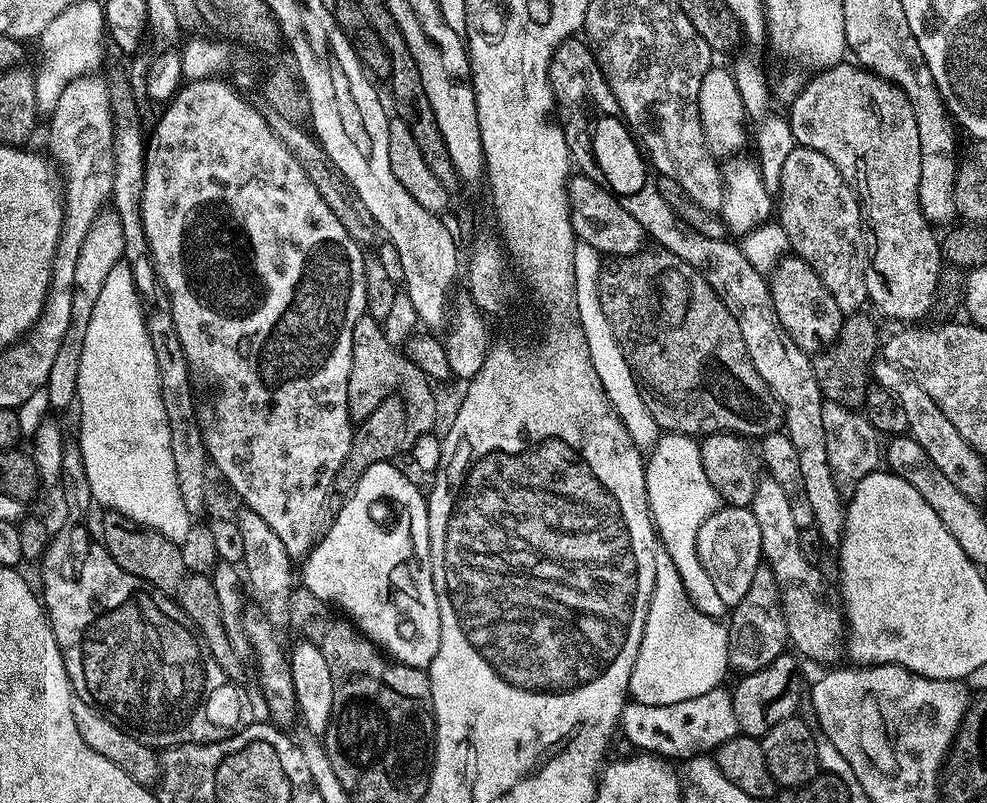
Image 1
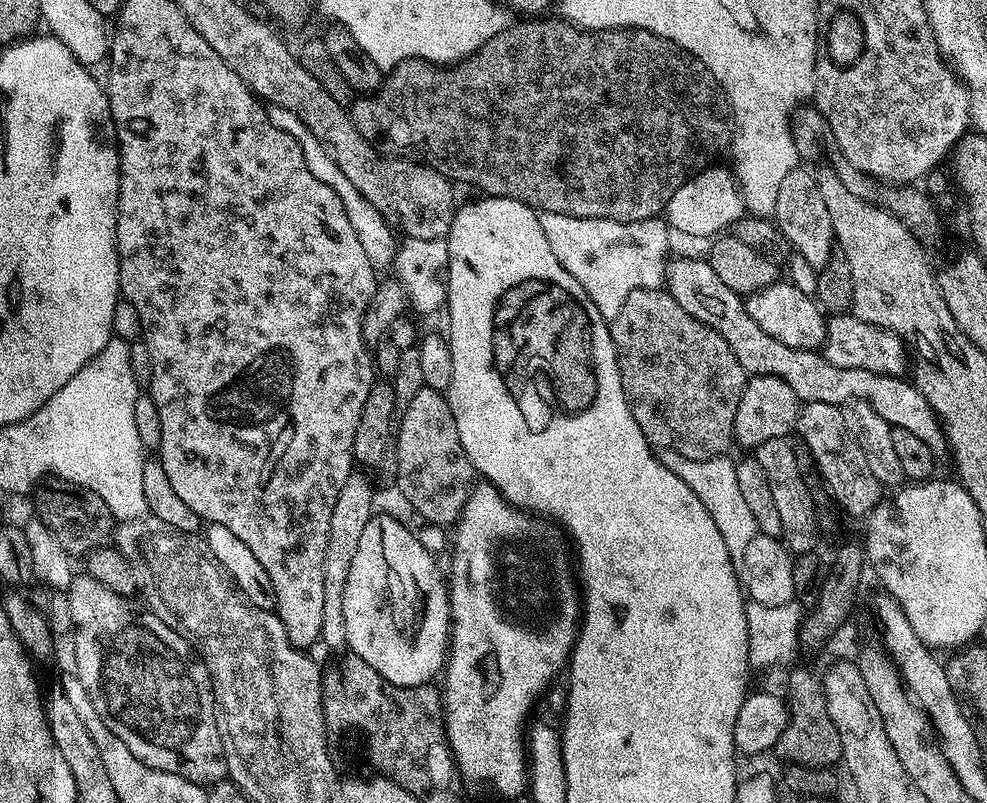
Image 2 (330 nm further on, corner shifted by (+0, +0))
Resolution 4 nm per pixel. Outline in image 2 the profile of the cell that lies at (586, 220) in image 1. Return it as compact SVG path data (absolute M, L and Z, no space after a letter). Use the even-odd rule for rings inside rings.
M680 256L677 260L668 260L664 279L666 290L698 322L713 328L734 350L738 362L745 372L754 376L777 376L794 389L801 402L830 402L831 404L846 405L852 400L865 400L887 424L893 428L910 430L910 434L918 434L926 446L937 456L943 457L949 451L948 442L944 438L944 425L934 414L930 402L922 398L911 379L898 376L883 376L861 368L839 368L834 366L819 351L807 348L791 348L778 338L770 338L754 318L750 318L748 305L741 296L708 265L707 259L695 260L692 256Z

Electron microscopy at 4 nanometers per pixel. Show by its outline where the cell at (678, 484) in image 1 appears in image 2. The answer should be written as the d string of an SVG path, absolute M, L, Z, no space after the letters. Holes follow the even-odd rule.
M674 450L661 451L658 459L667 468L674 470L674 474L678 474L678 478L682 478L682 482L686 482L686 486L690 486L690 490L698 494L698 498L702 498L702 506L710 510L710 518L714 518L714 526L718 526L722 534L722 542L726 542L726 550L730 550L730 558L734 562L739 562L746 554L746 546L758 535L758 529L754 522L754 514L750 514L747 503L742 499L742 493L738 487L736 464L728 461L727 455L699 460L686 458Z

